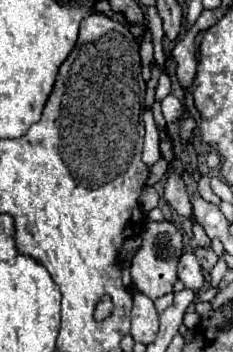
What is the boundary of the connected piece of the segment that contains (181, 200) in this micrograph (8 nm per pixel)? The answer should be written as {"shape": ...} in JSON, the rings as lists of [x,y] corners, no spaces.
{"shape":[[[170,173],[168,175],[164,197],[172,205],[172,209],[176,209],[178,215],[182,215],[186,219],[192,217],[192,203],[188,199],[186,189],[184,189],[184,181],[180,181],[180,175],[178,173]]]}

